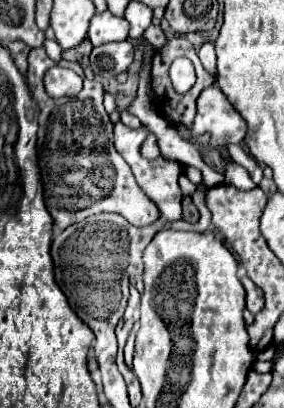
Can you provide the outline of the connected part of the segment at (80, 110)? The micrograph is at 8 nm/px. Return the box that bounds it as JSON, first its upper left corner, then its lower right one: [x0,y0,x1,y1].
[27,48,159,230]

